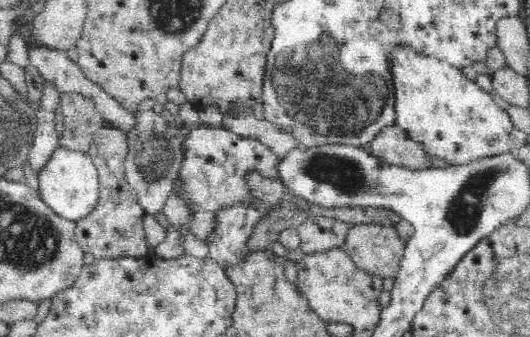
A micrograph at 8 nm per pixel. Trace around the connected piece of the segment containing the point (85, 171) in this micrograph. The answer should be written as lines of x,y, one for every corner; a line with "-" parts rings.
59,147
39,177
42,201
59,217
71,221
87,218
99,204
100,182
94,162
85,152

